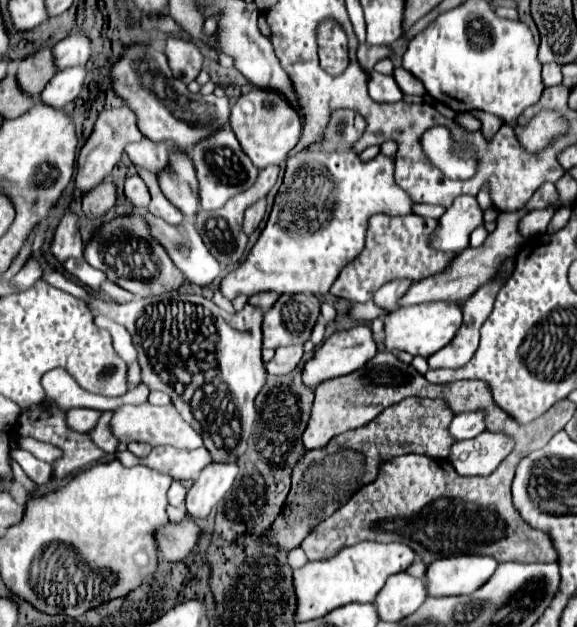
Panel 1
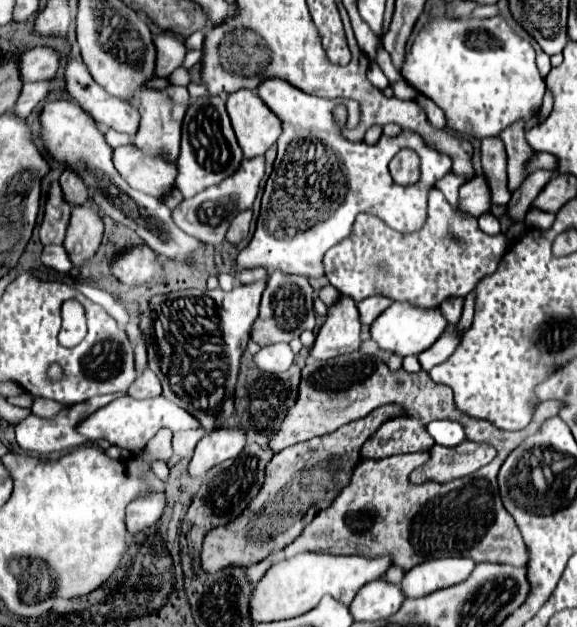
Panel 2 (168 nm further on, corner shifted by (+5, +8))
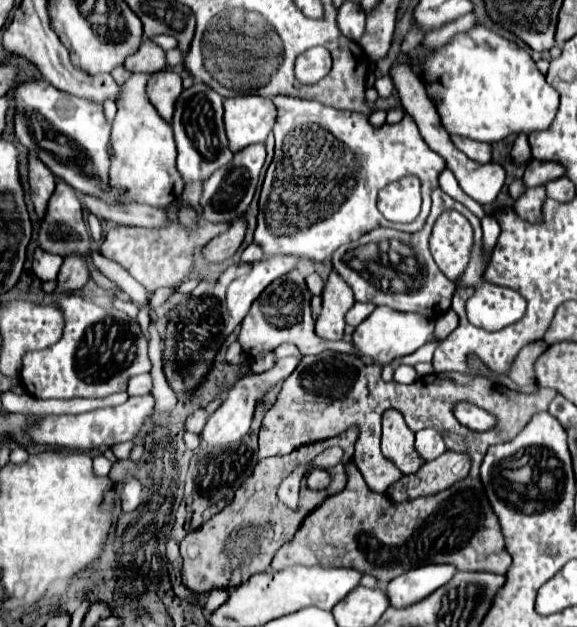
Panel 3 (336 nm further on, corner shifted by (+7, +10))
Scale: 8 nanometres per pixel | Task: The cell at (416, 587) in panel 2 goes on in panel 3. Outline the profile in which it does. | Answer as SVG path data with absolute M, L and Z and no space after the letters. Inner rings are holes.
M423 565L411 569L387 585L389 603L391 607L397 609L409 607L431 595L441 585L445 585L453 575L455 575L453 565Z

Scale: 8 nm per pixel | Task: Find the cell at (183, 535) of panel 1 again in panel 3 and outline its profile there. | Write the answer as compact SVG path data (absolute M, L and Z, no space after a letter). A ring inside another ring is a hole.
M131 479L127 483L123 483L123 489L121 489L121 511L129 513L129 511L135 511L141 503L141 483L137 479Z

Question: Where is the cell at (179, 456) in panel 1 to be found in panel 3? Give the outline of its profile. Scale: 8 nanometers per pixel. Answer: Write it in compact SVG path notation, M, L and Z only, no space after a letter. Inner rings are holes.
M197 409L195 413L191 413L189 417L187 417L187 431L193 431L193 433L201 433L203 431L203 427L205 427L205 423L207 423L207 411L205 409Z

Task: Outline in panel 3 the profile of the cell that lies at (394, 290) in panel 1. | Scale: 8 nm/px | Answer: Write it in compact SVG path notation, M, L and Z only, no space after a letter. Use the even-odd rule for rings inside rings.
M355 303L355 305L347 311L347 315L345 315L347 325L357 327L363 319L367 319L367 317L371 315L371 311L373 311L373 309L375 309L375 305L373 305L373 303Z

